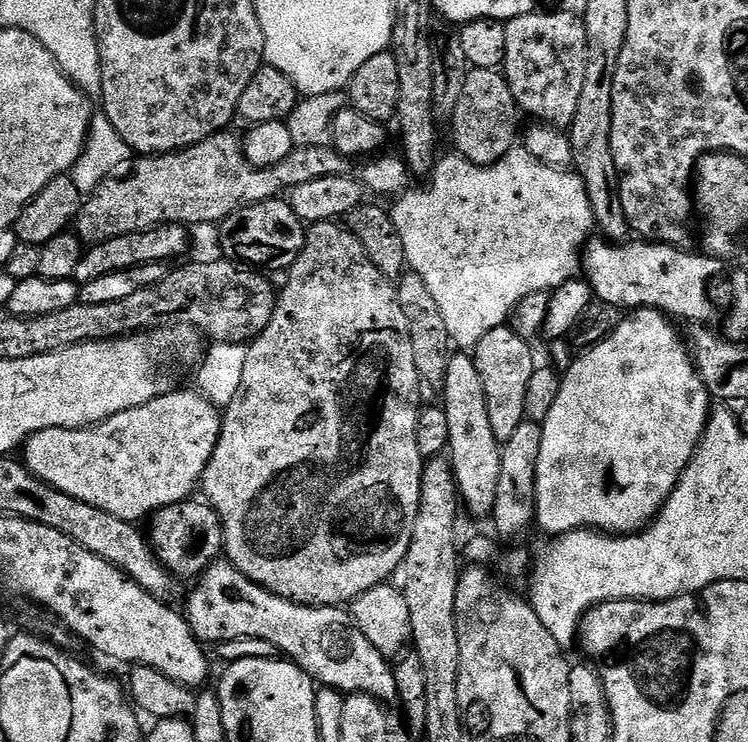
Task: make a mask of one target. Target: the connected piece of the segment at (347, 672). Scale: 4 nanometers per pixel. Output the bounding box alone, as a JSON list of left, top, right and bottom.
[186,558,396,702]

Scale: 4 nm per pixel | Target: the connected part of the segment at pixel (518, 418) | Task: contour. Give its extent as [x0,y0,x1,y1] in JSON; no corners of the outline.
[474,326,538,442]

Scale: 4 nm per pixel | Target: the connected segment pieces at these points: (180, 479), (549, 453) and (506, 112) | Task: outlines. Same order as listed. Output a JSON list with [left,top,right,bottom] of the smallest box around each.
[[22,390,222,522],[536,308,710,538],[450,68,522,164]]

